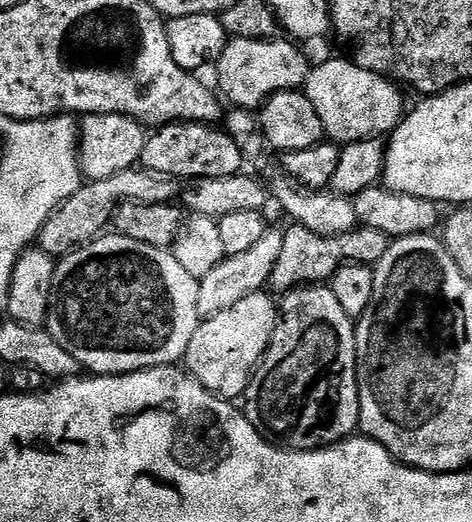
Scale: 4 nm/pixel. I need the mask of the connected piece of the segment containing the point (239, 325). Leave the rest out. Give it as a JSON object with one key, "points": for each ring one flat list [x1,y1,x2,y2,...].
{"points":[[264,291,246,294,228,310,203,318,199,322,201,325,191,330,190,347,186,347,182,365,188,376,211,393,213,398,225,397,232,401,247,394,252,374,268,349,278,320,278,305,271,299]]}

